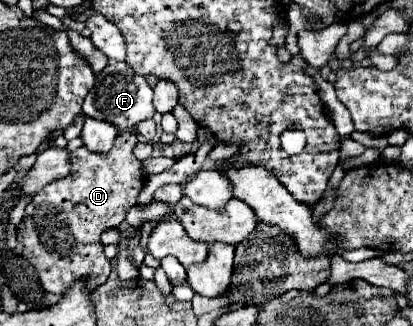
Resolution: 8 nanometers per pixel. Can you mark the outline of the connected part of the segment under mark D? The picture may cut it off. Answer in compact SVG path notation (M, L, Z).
M119 132L115 146L107 154L95 154L81 146L73 152L71 174L67 178L47 184L43 190L33 194L31 202L25 208L25 216L17 228L17 240L25 248L23 258L35 266L39 282L47 292L63 294L69 284L81 276L89 276L95 286L101 286L107 280L111 264L103 254L101 232L107 228L117 228L125 220L125 212L137 202L137 196L145 184L141 162L133 156L133 148L137 146L137 142L139 140L133 132Z

